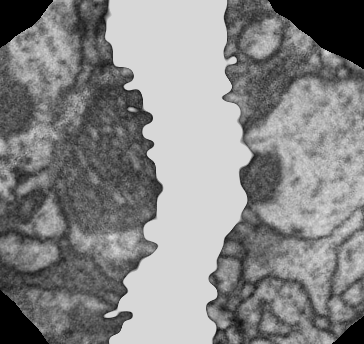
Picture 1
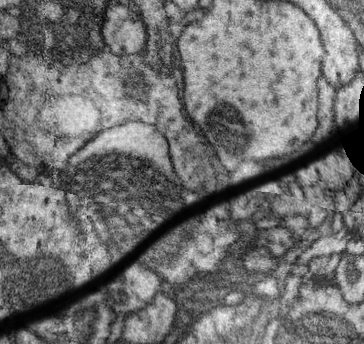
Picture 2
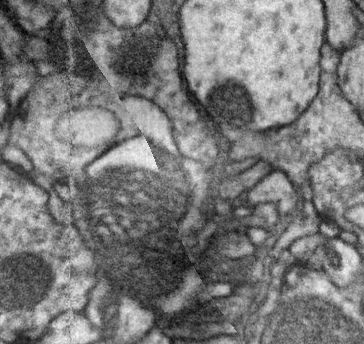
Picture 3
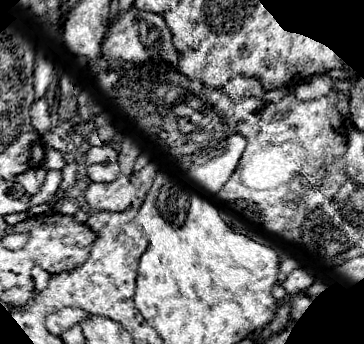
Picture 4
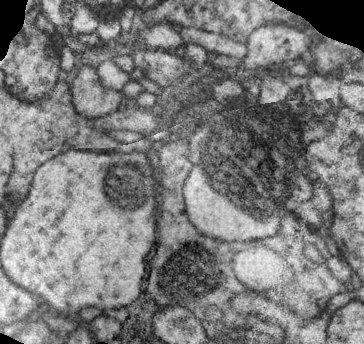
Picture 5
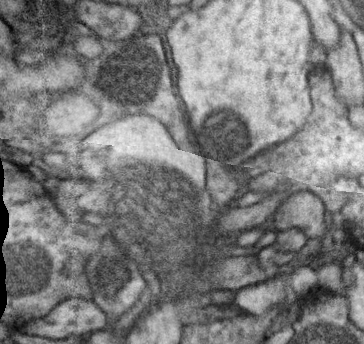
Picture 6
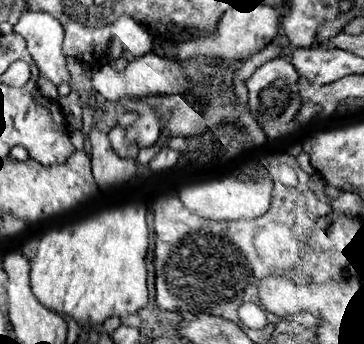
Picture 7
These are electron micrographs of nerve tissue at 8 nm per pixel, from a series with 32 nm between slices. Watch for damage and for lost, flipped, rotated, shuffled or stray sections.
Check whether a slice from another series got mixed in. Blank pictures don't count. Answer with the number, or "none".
none

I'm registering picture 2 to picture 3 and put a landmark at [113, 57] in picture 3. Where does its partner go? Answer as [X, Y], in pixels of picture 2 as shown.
[112, 84]

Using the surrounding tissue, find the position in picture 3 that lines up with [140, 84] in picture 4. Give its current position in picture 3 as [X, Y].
[144, 277]

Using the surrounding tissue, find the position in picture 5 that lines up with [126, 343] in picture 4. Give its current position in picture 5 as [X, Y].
[3, 179]

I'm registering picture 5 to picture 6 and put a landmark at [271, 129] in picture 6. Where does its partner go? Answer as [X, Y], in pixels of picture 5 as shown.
[84, 166]

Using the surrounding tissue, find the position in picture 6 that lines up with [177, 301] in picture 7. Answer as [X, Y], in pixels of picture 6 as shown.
[146, 43]

